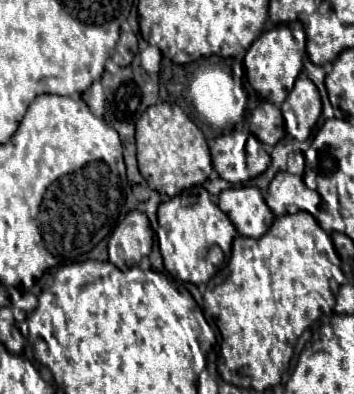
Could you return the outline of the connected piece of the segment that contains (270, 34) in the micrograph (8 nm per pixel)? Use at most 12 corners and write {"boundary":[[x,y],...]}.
{"boundary":[[287,25],[246,52],[245,75],[280,106],[303,67],[306,34]]}

